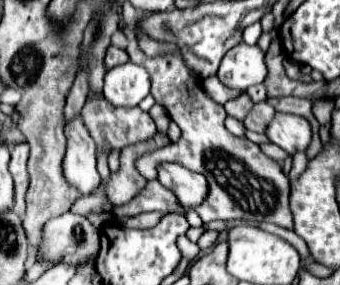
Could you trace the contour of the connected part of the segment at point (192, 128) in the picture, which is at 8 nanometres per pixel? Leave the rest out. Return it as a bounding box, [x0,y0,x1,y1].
[123,28,293,228]

